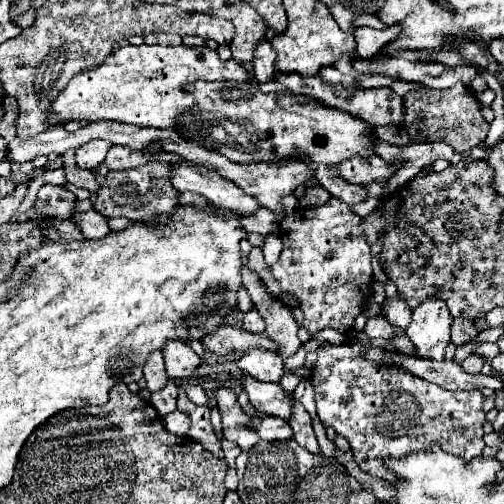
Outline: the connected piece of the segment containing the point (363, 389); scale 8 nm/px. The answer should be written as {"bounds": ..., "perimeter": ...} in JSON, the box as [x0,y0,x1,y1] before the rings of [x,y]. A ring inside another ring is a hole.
{"bounds":[309,342,485,484],"perimeter":[[[349,342],[339,346],[321,344],[317,348],[317,364],[309,378],[315,390],[319,420],[325,428],[333,428],[349,442],[355,462],[363,472],[395,484],[399,478],[387,466],[387,458],[405,458],[431,442],[465,462],[481,456],[485,448],[481,391],[435,392],[437,386],[427,380],[363,360],[367,348],[359,344],[351,346]]]}

